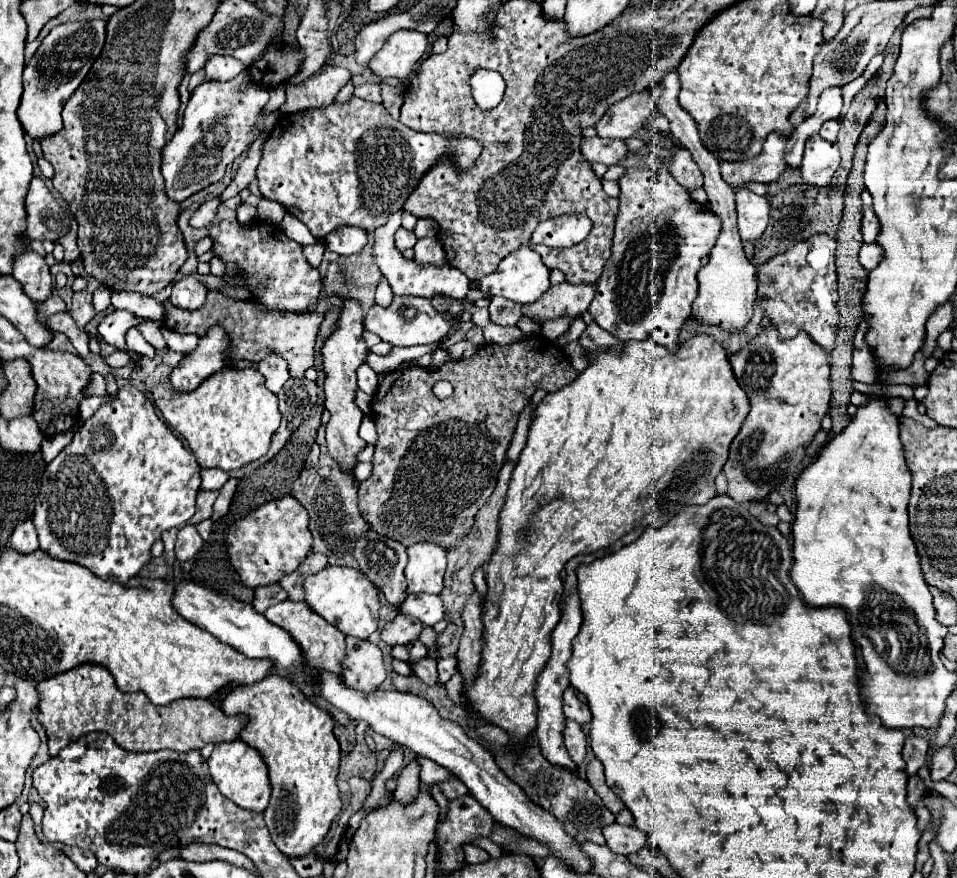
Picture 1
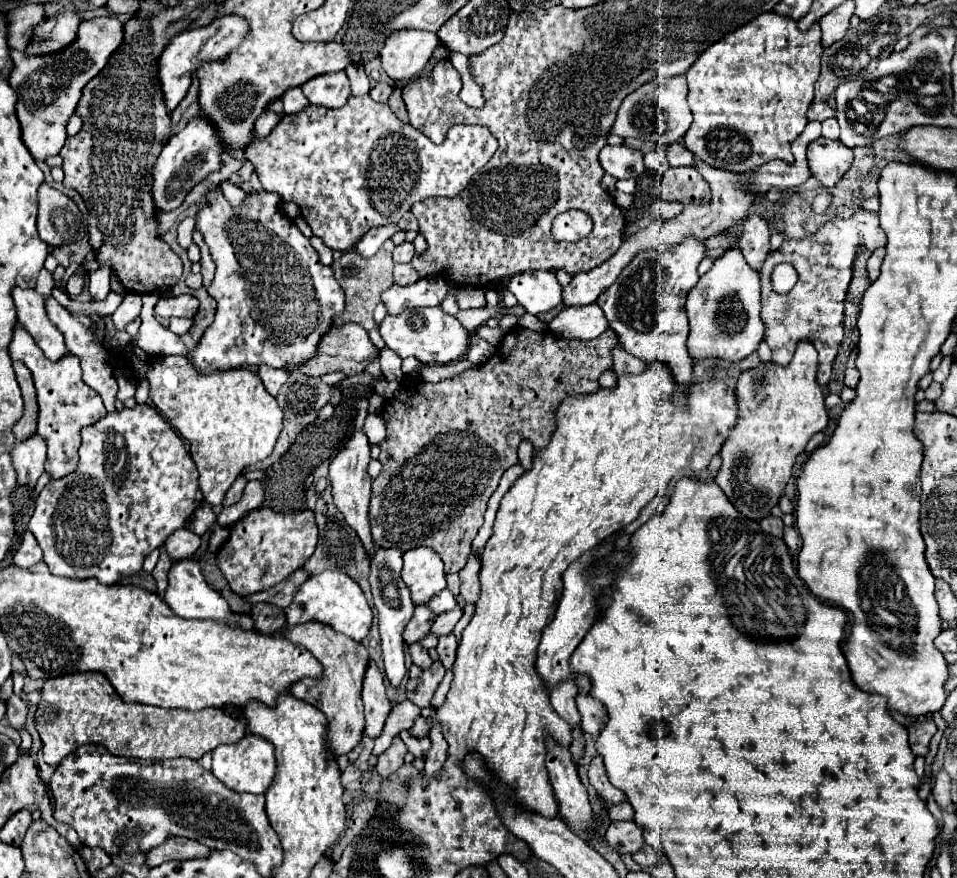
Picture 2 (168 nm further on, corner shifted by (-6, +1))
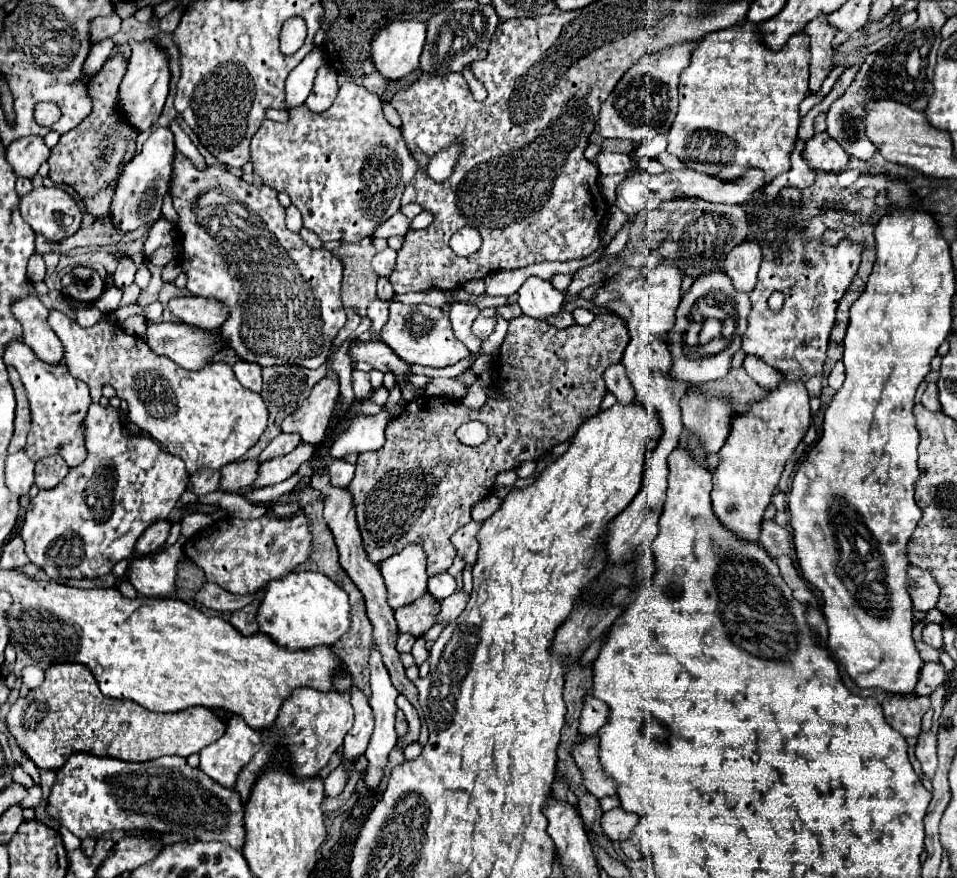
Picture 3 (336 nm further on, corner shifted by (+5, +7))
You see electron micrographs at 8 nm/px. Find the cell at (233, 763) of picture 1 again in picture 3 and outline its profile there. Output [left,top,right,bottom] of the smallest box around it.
[201,717,261,787]

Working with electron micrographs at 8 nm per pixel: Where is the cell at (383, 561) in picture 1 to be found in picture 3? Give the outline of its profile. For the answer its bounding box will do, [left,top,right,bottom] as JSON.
[365,643,399,789]

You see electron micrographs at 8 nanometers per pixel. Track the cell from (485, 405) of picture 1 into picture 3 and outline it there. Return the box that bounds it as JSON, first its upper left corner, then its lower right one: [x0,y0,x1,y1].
[349,313,629,575]

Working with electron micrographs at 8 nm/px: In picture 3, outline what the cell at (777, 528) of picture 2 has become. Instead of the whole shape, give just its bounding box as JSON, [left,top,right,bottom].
[759,521,791,559]

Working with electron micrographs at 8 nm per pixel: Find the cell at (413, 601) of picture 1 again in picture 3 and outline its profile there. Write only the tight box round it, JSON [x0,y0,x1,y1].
[427,573,455,599]

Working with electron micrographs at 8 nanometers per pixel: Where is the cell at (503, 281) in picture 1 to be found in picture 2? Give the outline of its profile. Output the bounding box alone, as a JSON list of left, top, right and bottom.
[508,271,562,315]

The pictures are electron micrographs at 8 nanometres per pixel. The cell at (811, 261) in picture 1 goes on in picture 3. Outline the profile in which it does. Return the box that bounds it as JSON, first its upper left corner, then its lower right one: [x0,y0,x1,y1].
[741,229,865,397]

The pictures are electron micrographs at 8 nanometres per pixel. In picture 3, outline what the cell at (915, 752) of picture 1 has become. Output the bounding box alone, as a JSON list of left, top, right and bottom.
[883,697,929,739]

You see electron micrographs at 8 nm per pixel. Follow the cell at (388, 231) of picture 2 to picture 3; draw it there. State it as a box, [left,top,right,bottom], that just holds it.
[373,213,411,239]

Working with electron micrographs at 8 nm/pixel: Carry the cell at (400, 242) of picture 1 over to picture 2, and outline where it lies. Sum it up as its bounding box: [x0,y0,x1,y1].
[392,243,414,263]

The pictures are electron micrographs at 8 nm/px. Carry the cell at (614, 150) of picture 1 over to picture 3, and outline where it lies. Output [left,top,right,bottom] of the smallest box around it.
[595,151,631,175]

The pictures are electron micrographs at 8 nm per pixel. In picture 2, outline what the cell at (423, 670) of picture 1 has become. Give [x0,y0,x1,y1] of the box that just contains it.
[410,643,432,669]

